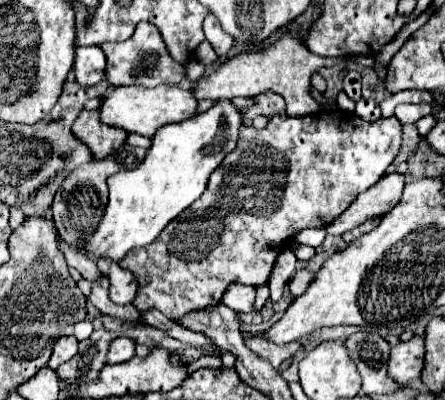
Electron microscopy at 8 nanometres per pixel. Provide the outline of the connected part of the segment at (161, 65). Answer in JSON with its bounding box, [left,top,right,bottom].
[105,21,185,87]

